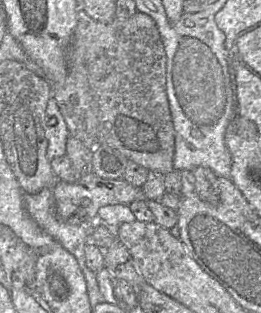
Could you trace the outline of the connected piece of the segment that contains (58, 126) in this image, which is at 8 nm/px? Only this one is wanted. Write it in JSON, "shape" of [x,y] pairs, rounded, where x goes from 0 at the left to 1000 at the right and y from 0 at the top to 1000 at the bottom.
{"shape":[[[199,307],[176,351],[176,438],[184,444],[180,505],[195,518],[218,502],[253,495],[253,463],[268,428],[253,387]]]}

